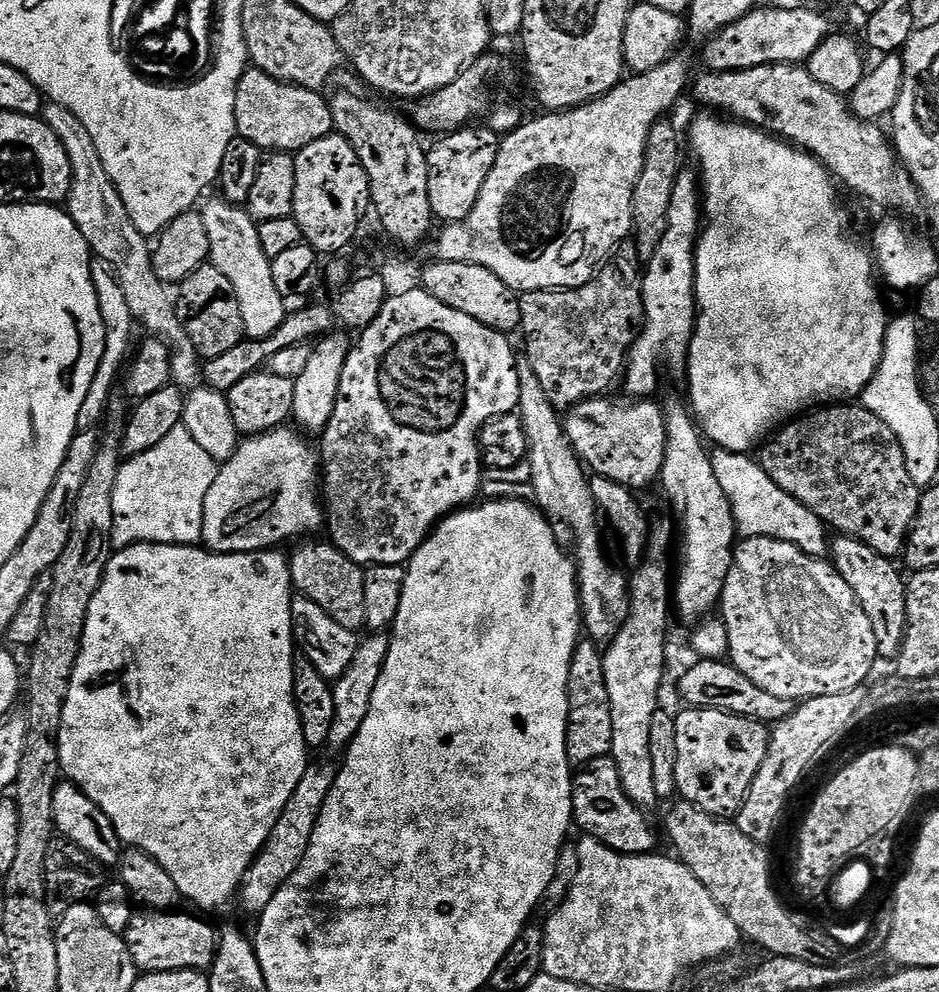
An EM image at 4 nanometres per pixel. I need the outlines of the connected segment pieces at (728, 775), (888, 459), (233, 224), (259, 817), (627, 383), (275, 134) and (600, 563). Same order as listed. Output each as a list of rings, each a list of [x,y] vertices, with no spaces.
[[[689,707],[683,711],[675,713],[678,758],[674,762],[674,778],[677,793],[706,814],[735,817],[748,797],[758,766],[762,766],[762,758],[766,758],[769,729],[733,712]]]
[[[859,403],[824,406],[793,419],[759,449],[758,463],[786,494],[790,494],[790,498],[798,498],[806,510],[814,510],[829,529],[841,536],[853,536],[870,546],[870,550],[889,558],[903,553],[912,523],[916,521],[922,490],[906,471],[904,446],[898,442],[894,430]]]
[[[215,198],[202,208],[206,222],[206,234],[210,234],[209,261],[234,286],[234,294],[238,294],[238,306],[242,306],[242,322],[244,334],[249,340],[261,340],[278,326],[282,326],[286,315],[286,301],[274,286],[272,261],[262,250],[262,238],[258,238],[258,224],[252,219],[247,207],[231,204],[223,198]]]
[[[131,544],[129,548],[121,548],[113,551],[110,562],[104,571],[102,582],[90,602],[90,610],[84,627],[82,646],[78,654],[78,662],[74,666],[74,674],[70,682],[70,694],[66,698],[64,717],[60,727],[60,766],[63,775],[71,783],[86,793],[110,818],[114,830],[120,835],[121,841],[128,848],[137,848],[154,858],[170,878],[174,878],[174,886],[178,886],[181,897],[200,908],[212,912],[215,908],[224,908],[228,903],[233,903],[234,897],[240,891],[240,885],[244,883],[244,876],[250,870],[250,866],[256,860],[256,856],[263,852],[264,843],[270,838],[278,818],[282,818],[282,810],[286,810],[286,802],[290,802],[290,794],[298,790],[298,782],[302,782],[302,774],[306,774],[310,763],[310,749],[308,743],[302,738],[302,726],[296,709],[294,698],[294,641],[292,639],[292,598],[294,589],[292,586],[292,575],[288,565],[289,557],[283,556],[280,550],[265,550],[263,552],[225,552],[217,554],[209,552],[203,546],[189,546],[187,544]]]
[[[681,170],[678,178],[674,182],[674,195],[670,198],[670,218],[666,218],[666,234],[662,238],[662,242],[658,242],[658,250],[654,250],[654,258],[650,258],[646,262],[646,267],[642,272],[642,295],[644,297],[644,323],[637,335],[632,348],[628,352],[628,362],[622,373],[622,385],[629,397],[632,398],[652,398],[657,394],[656,387],[660,384],[660,364],[669,364],[674,371],[683,373],[686,368],[686,361],[688,359],[688,348],[692,344],[692,332],[696,329],[696,242],[702,231],[702,184],[698,179],[695,171],[688,172],[688,170]]]
[[[255,66],[248,67],[238,82],[238,90],[234,94],[234,122],[236,134],[246,138],[246,142],[254,142],[265,153],[291,152],[293,154],[302,151],[310,142],[318,142],[318,138],[326,138],[333,135],[332,111],[328,100],[320,92],[306,90],[302,86],[287,84],[281,80],[270,78],[262,69]]]
[[[526,358],[517,363],[516,369],[520,391],[518,415],[528,435],[526,468],[532,471],[532,492],[536,495],[534,503],[546,518],[550,530],[554,530],[554,538],[570,553],[576,565],[583,631],[597,642],[610,641],[616,637],[628,617],[629,577],[623,576],[608,561],[604,536],[600,533],[602,513],[596,507],[592,481],[580,463],[570,438],[564,433],[561,413],[552,405],[550,398],[546,398],[546,390],[542,390],[538,374],[534,374]]]

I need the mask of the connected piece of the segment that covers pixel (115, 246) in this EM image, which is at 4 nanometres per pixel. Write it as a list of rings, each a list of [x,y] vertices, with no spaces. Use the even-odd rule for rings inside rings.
[[[45,103],[42,119],[62,142],[66,156],[70,158],[72,170],[72,186],[68,191],[66,211],[71,216],[74,226],[82,230],[82,238],[86,238],[89,249],[97,261],[105,264],[112,279],[118,282],[122,290],[122,298],[126,298],[126,306],[149,328],[153,337],[159,338],[169,345],[172,353],[172,380],[184,386],[187,380],[199,381],[202,376],[200,355],[192,349],[190,338],[178,318],[176,302],[169,285],[163,284],[154,270],[152,261],[153,249],[149,237],[143,236],[130,222],[130,214],[126,214],[126,202],[118,194],[114,182],[110,182],[110,174],[106,174],[106,166],[102,166],[102,158],[94,146],[94,138],[90,138],[90,130],[78,122],[78,114],[70,114],[66,106]]]

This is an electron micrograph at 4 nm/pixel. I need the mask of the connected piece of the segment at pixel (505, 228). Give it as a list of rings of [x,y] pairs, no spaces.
[[[677,54],[671,60],[662,62],[662,66],[654,66],[654,70],[649,72],[642,72],[639,74],[629,75],[627,78],[620,81],[618,86],[614,86],[614,90],[610,90],[605,96],[598,97],[597,100],[591,100],[588,104],[583,104],[577,108],[570,108],[567,112],[549,112],[547,114],[540,114],[537,120],[521,123],[520,127],[516,128],[513,132],[507,133],[500,141],[500,149],[498,150],[498,158],[494,162],[494,166],[490,170],[490,174],[486,178],[486,186],[482,186],[482,190],[478,194],[478,202],[474,202],[474,210],[470,210],[470,214],[465,220],[459,220],[453,224],[444,224],[441,227],[440,237],[439,232],[435,237],[436,240],[436,253],[435,259],[445,260],[446,262],[474,262],[474,266],[486,266],[486,270],[494,270],[494,274],[498,274],[498,278],[502,278],[502,282],[506,282],[506,286],[510,286],[515,292],[521,294],[526,292],[537,292],[538,290],[546,290],[547,288],[577,288],[586,282],[590,282],[593,276],[596,275],[598,269],[611,257],[612,253],[629,239],[632,232],[632,203],[634,202],[634,186],[638,182],[638,174],[642,174],[642,166],[644,165],[644,155],[646,154],[646,146],[648,145],[648,135],[652,129],[653,124],[661,119],[668,111],[675,106],[680,100],[680,95],[686,92],[690,84],[690,76],[688,80],[688,64],[682,58],[683,55]]]

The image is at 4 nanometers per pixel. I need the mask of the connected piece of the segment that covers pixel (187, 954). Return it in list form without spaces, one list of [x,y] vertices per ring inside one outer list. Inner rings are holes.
[[[152,910],[144,915],[148,916],[133,915],[130,926],[122,933],[141,973],[178,970],[207,973],[211,969],[218,951],[218,932],[206,921],[187,916],[184,910]]]

